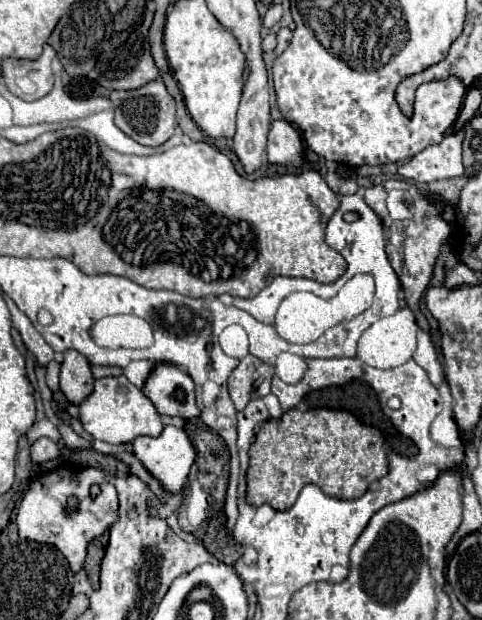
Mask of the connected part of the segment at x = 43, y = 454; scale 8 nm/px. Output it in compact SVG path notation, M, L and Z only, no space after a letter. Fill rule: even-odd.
M38 439L30 445L30 457L32 457L32 463L36 465L42 465L46 461L54 461L58 459L60 451L58 451L58 445L52 441L52 439Z

